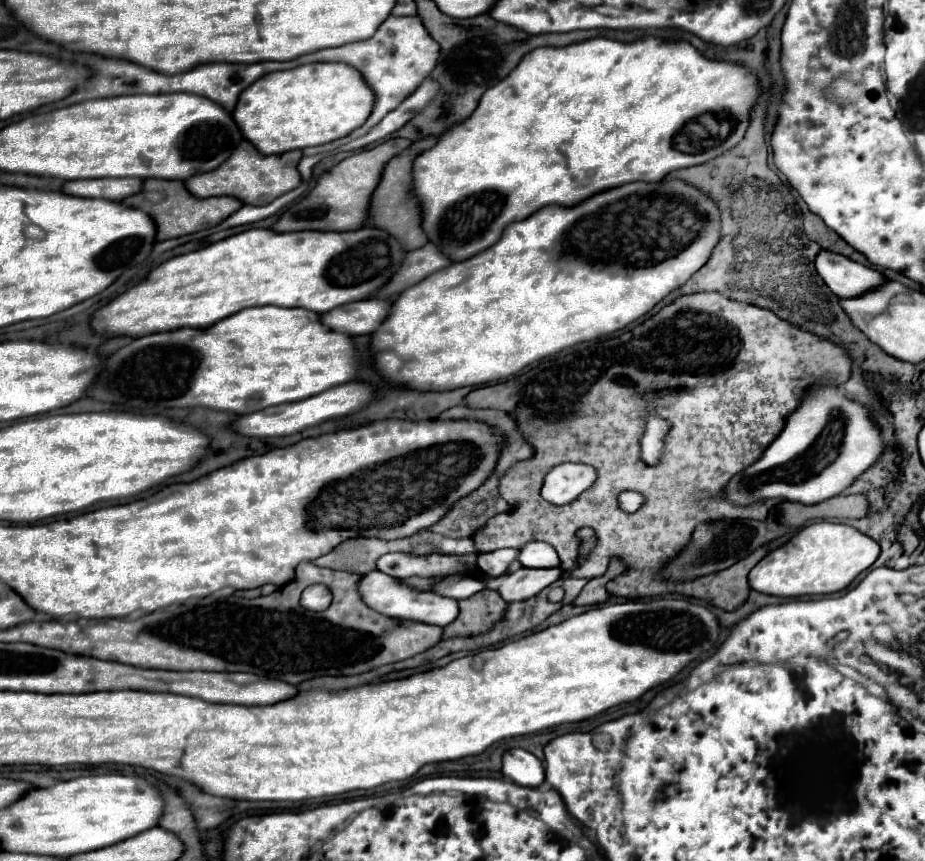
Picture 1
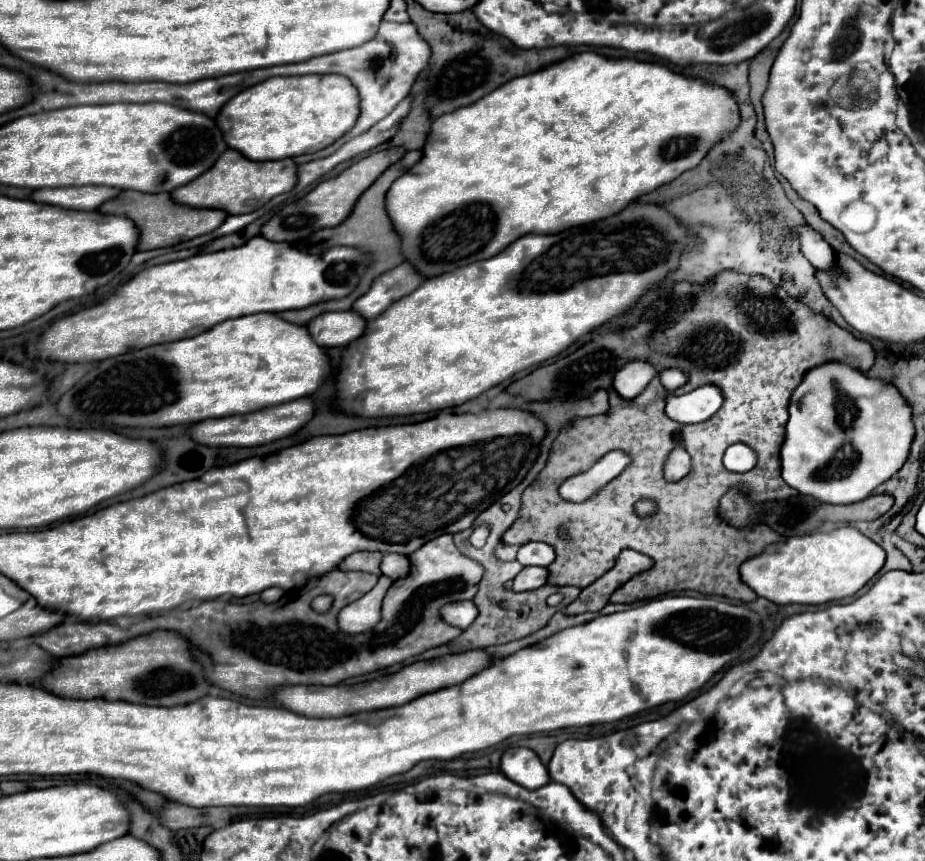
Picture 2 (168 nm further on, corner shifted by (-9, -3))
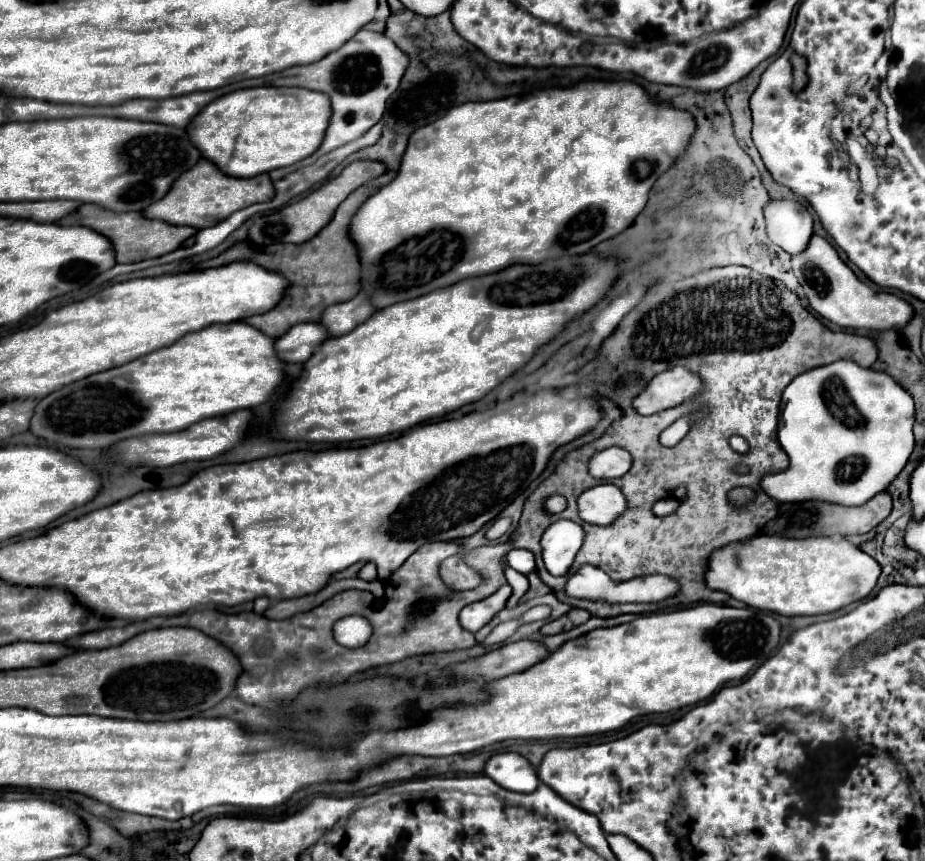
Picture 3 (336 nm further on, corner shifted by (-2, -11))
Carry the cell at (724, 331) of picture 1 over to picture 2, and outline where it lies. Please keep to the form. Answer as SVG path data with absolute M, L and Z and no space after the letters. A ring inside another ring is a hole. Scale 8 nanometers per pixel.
M720 271L714 279L706 281L704 285L690 283L690 281L678 281L672 287L670 295L664 295L656 299L642 315L642 319L632 325L630 329L622 329L618 333L604 333L576 349L566 359L558 359L556 363L542 365L530 375L526 375L520 381L514 381L508 391L522 395L528 401L536 399L572 399L572 397L586 397L592 393L594 387L604 387L610 395L610 409L608 413L592 419L576 419L576 425L564 429L556 443L552 445L552 453L548 457L546 467L536 477L536 481L524 491L522 495L522 509L516 523L504 533L504 543L522 545L528 541L544 541L556 551L554 569L550 573L560 573L560 577L552 577L558 581L548 581L550 585L574 585L574 587L588 587L598 577L602 577L606 571L610 571L616 565L616 555L622 549L634 549L638 553L644 553L654 559L654 565L644 571L644 583L626 583L618 587L612 593L610 603L634 603L642 599L654 599L658 595L666 595L672 591L698 591L704 595L718 595L728 599L740 599L744 603L750 603L756 599L756 593L742 583L738 567L742 561L746 561L752 555L758 555L766 545L784 541L776 531L772 531L768 525L750 525L744 529L730 527L718 513L720 497L732 487L744 483L748 489L748 497L752 501L782 501L788 497L796 497L798 491L790 489L782 477L780 477L780 447L784 441L784 425L788 421L788 401L792 395L792 389L802 381L804 373L816 365L828 363L828 361L844 361L860 371L868 371L874 365L874 349L868 341L856 339L850 331L834 325L830 319L810 311L804 303L800 303L796 297L790 297L784 287L772 283L764 275L746 275L736 271ZM628 359L642 359L650 361L658 373L676 367L682 369L688 375L686 385L680 391L674 391L674 395L688 393L702 385L718 385L724 393L724 405L722 409L710 417L704 423L698 425L680 425L672 421L666 413L666 397L668 391L662 387L660 379L654 377L650 385L634 399L624 401L612 387L612 375L628 363ZM680 433L682 447L692 457L692 471L688 477L684 477L678 483L668 483L664 479L664 461L668 453L674 449L674 435ZM732 443L746 443L750 445L758 455L758 465L748 473L732 473L722 465L724 451ZM622 449L632 455L632 465L626 467L614 481L604 485L598 493L594 493L590 499L582 501L580 505L562 501L558 495L558 487L572 475L588 471L604 453ZM640 499L648 499L656 503L656 511L648 517L640 517L634 511L634 503Z

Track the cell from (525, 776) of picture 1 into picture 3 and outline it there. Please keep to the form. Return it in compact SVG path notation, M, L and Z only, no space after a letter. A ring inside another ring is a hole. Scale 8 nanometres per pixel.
M497 753L485 765L485 775L507 791L533 793L539 777L533 765L519 753Z

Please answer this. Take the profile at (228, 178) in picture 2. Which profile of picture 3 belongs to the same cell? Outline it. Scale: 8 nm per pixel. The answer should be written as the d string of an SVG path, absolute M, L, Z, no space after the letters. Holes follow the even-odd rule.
M201 159L193 169L185 171L173 183L173 189L169 189L169 193L161 201L155 201L143 213L149 219L161 219L173 225L189 225L189 227L205 229L205 227L217 225L219 221L227 219L239 209L245 209L255 203L265 203L273 197L275 197L275 187L267 173L251 179L231 177L231 175L225 175L213 161Z

